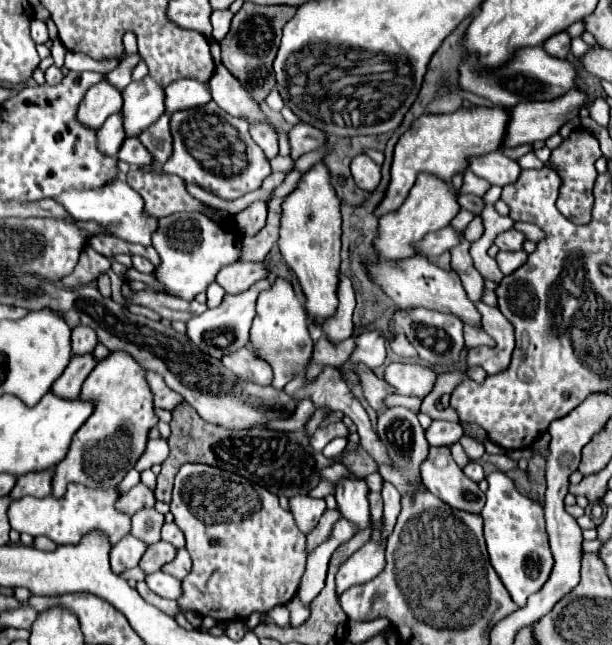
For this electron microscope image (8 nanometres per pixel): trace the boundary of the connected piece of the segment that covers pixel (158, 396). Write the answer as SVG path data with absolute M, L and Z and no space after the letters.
M147 372L147 384L153 392L153 404L155 408L163 408L163 410L173 410L179 402L181 402L181 396L177 392L173 392L159 374L155 372Z

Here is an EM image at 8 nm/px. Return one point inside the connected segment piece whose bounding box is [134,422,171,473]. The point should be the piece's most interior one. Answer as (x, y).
(156, 451)

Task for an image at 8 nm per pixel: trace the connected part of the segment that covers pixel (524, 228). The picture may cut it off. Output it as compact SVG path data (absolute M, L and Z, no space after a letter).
M515 222L515 228L519 230L519 232L523 232L525 236L527 236L527 240L531 240L531 242L539 242L539 240L543 240L543 232L541 232L541 228L539 226L535 226L535 224L529 224L529 222Z

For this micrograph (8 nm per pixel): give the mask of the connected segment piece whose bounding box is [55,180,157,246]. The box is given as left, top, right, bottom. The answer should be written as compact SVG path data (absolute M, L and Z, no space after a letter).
M117 180L115 184L103 184L103 188L95 190L71 188L71 192L61 192L59 196L55 196L55 202L61 204L75 220L95 220L97 224L111 228L111 234L115 234L117 238L133 244L151 246L151 234L157 230L157 220L145 216L143 212L143 198L123 180Z

